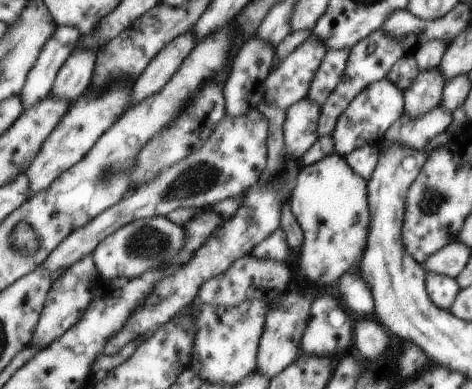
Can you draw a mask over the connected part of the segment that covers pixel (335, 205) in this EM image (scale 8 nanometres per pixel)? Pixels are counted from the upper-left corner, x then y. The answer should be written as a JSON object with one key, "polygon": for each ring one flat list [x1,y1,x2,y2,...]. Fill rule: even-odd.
{"polygon":[[333,152,314,164,302,166,298,170,298,177,288,200,289,211,299,224,303,233,303,243,297,249,297,263,301,269,301,275,319,287,329,287,335,283,339,276,349,268,353,268,362,259,366,249,370,229,370,209,368,201,367,185,363,177,359,177,347,165,345,157]]}

